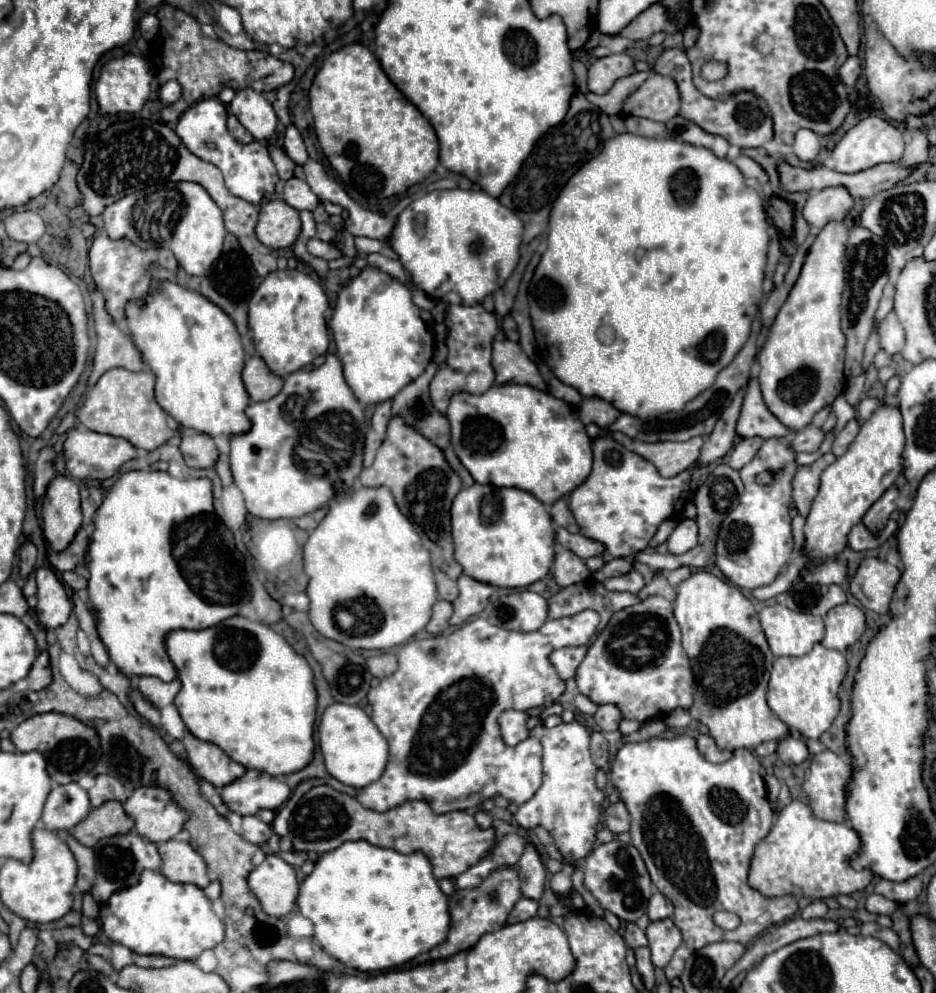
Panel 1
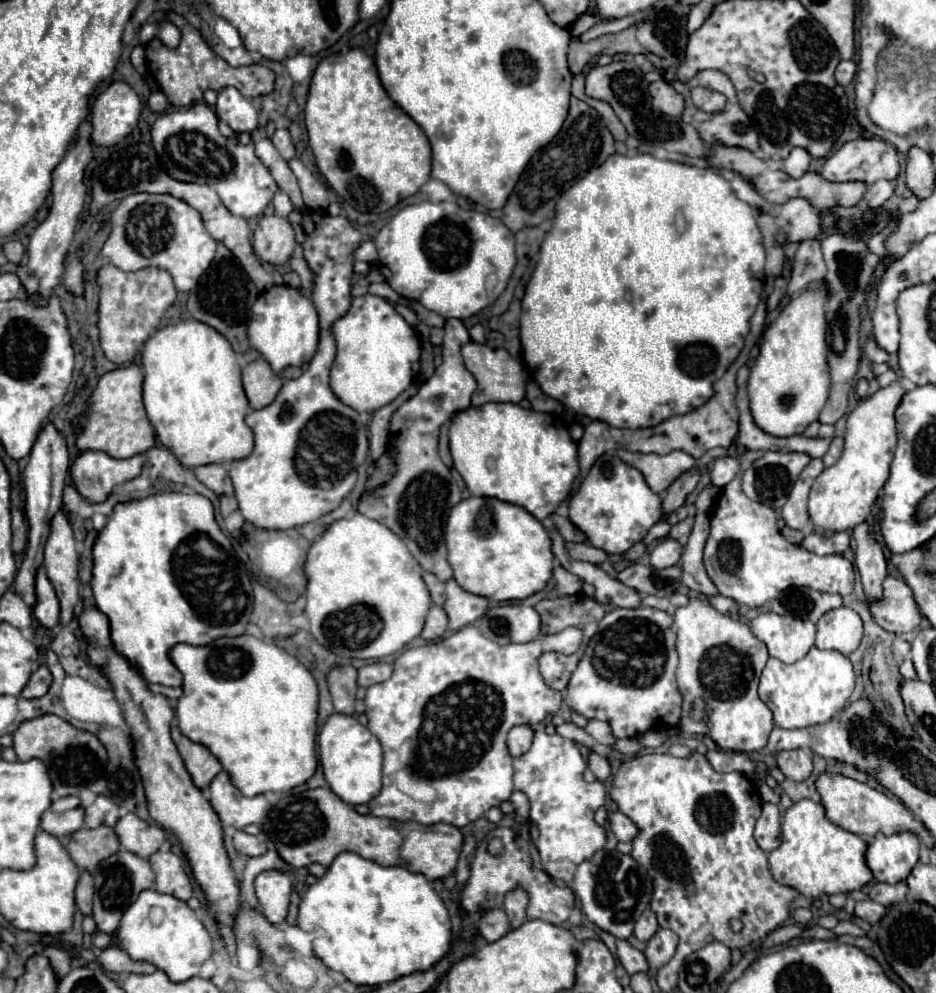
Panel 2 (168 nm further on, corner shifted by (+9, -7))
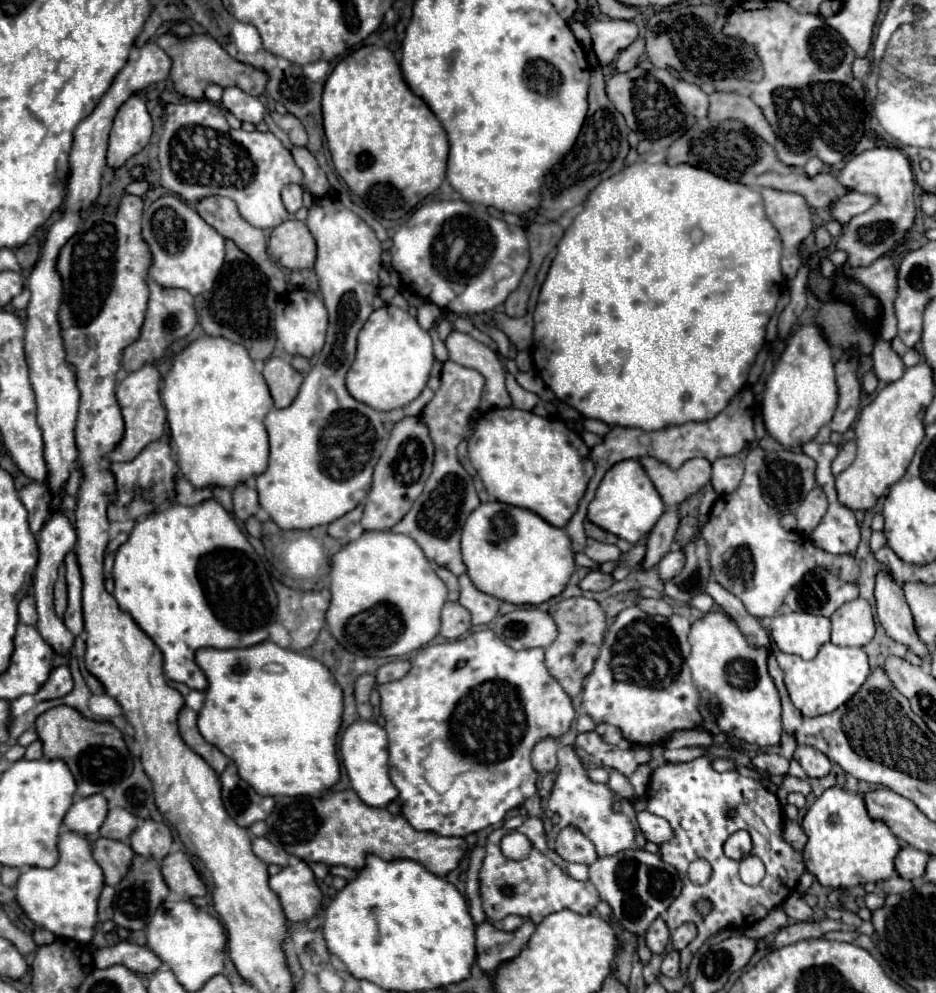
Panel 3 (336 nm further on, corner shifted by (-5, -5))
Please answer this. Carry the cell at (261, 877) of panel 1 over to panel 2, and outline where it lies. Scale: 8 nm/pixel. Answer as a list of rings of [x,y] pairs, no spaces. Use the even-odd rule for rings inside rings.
[[[266,870],[256,876],[256,896],[260,902],[262,914],[272,922],[284,922],[288,916],[290,906],[290,892],[292,892],[292,880],[286,872],[280,870]]]

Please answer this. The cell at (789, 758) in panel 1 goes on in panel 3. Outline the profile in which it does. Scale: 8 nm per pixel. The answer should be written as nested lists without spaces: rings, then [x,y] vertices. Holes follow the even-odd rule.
[[[798,746],[794,752],[794,760],[800,762],[800,766],[810,778],[824,778],[832,766],[830,760],[812,746]]]

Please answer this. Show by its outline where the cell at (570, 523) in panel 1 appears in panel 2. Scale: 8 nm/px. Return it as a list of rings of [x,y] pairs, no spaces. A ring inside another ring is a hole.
[[[554,514],[552,520],[554,520],[554,526],[560,530],[560,534],[564,536],[566,542],[588,542],[586,534],[582,534],[582,532],[568,520],[568,518]]]

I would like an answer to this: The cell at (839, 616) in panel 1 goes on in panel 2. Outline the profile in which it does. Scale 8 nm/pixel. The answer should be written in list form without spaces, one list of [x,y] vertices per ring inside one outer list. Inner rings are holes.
[[[846,606],[826,612],[816,628],[816,646],[822,650],[838,650],[844,656],[854,652],[862,640],[862,620],[858,612]]]

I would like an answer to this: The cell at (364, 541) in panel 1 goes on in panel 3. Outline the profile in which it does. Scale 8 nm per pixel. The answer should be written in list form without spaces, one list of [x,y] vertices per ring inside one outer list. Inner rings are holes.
[[[364,530],[360,534],[360,538],[344,544],[334,556],[332,556],[332,572],[330,572],[330,592],[332,592],[332,600],[330,600],[330,606],[326,610],[326,624],[328,624],[328,630],[330,634],[344,646],[348,648],[350,652],[356,652],[356,656],[378,656],[378,658],[386,658],[386,656],[404,656],[412,650],[418,650],[422,648],[424,644],[428,644],[440,630],[440,612],[442,612],[442,606],[446,604],[446,584],[436,576],[434,568],[430,566],[428,558],[424,556],[422,548],[410,538],[410,536],[404,536],[404,534],[394,534],[392,530]]]

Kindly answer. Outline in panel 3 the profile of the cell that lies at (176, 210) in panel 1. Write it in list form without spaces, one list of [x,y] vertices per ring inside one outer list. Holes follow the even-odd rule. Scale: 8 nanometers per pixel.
[[[164,194],[144,208],[142,238],[150,248],[152,264],[148,278],[168,288],[184,288],[192,296],[202,294],[214,286],[214,280],[224,264],[226,238],[204,222],[192,204],[178,194]]]

